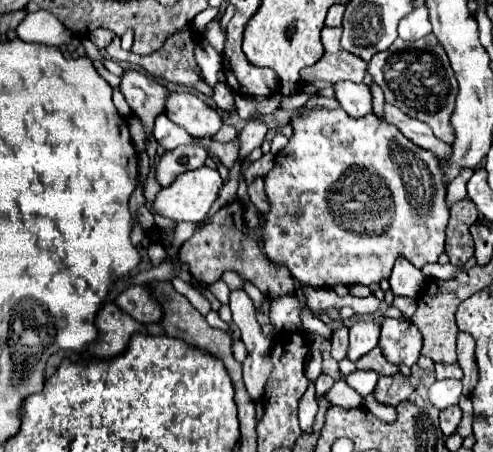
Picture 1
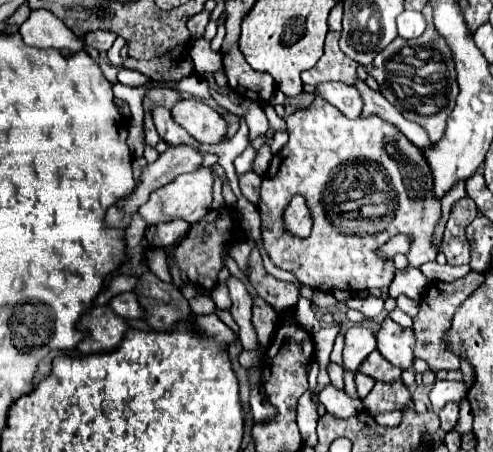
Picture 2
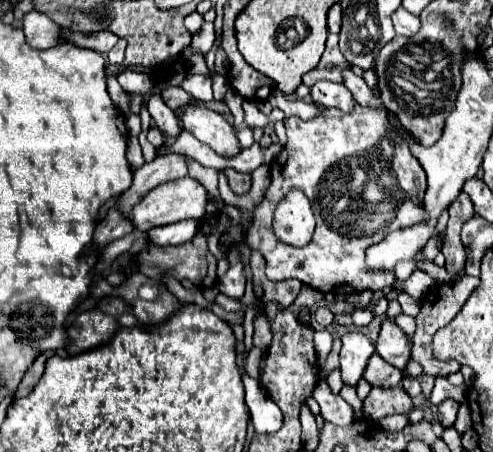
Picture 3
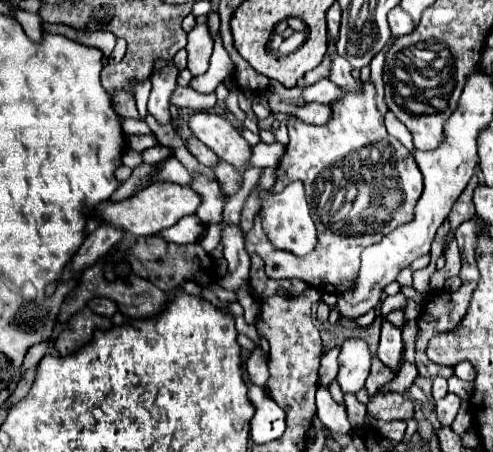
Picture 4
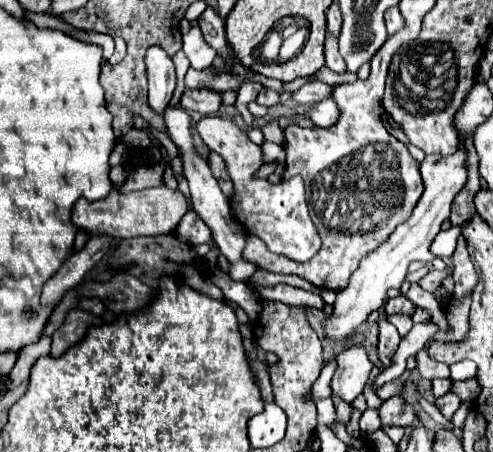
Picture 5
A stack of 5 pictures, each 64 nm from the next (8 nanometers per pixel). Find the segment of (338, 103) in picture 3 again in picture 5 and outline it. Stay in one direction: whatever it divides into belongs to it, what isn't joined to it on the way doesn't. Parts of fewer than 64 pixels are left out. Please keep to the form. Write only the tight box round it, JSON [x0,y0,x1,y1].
[292,80,332,106]

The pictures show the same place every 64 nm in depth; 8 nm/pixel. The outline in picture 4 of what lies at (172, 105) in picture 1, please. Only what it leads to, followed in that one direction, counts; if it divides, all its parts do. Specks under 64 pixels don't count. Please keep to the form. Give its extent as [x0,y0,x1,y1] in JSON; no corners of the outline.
[188,112,252,172]

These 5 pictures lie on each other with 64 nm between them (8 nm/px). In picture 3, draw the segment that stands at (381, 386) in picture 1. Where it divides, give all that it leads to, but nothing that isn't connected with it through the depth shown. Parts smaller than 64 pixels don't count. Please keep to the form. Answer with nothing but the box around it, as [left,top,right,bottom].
[364,386,412,420]

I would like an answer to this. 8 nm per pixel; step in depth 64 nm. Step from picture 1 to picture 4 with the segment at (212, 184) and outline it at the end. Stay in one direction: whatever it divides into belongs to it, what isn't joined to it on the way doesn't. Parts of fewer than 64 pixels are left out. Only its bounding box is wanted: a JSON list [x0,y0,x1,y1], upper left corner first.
[96,182,200,236]

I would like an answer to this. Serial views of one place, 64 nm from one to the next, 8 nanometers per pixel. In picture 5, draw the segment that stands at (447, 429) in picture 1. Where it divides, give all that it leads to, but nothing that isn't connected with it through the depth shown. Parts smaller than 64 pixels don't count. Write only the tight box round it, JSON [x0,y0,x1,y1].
[436,392,460,420]

